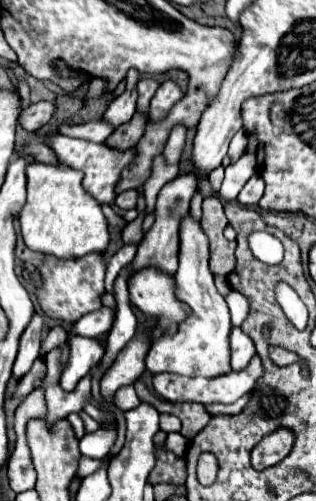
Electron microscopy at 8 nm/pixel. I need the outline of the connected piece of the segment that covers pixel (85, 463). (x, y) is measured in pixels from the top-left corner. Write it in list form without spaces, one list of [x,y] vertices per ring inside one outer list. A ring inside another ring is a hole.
[[[81,457],[81,459],[79,459],[79,469],[77,469],[75,477],[77,477],[77,479],[83,479],[83,477],[91,475],[93,471],[97,471],[97,469],[99,469],[99,465],[101,465],[101,461],[95,461],[95,459]]]

